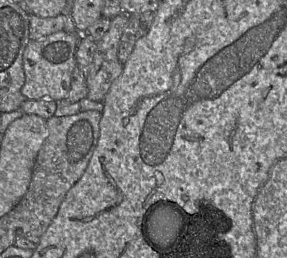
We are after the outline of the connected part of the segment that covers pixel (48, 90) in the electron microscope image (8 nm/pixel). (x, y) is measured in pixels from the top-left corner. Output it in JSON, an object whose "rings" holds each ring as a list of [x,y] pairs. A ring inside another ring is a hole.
{"rings":[[[65,31],[55,32],[39,40],[30,40],[23,53],[25,82],[21,93],[26,99],[53,99],[58,102],[68,96],[72,73],[77,66],[75,53],[79,40],[79,36]]]}

